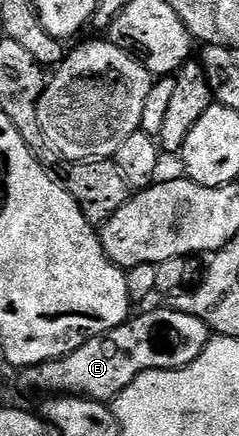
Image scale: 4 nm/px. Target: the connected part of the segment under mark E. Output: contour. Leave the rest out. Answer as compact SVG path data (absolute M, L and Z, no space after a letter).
M172 307L153 309L138 317L137 314L130 316L119 327L97 337L86 336L78 349L77 346L70 348L59 359L22 368L21 385L25 389L38 389L41 395L72 395L109 403L140 373L152 369L182 369L189 365L209 340L211 330L199 318Z

